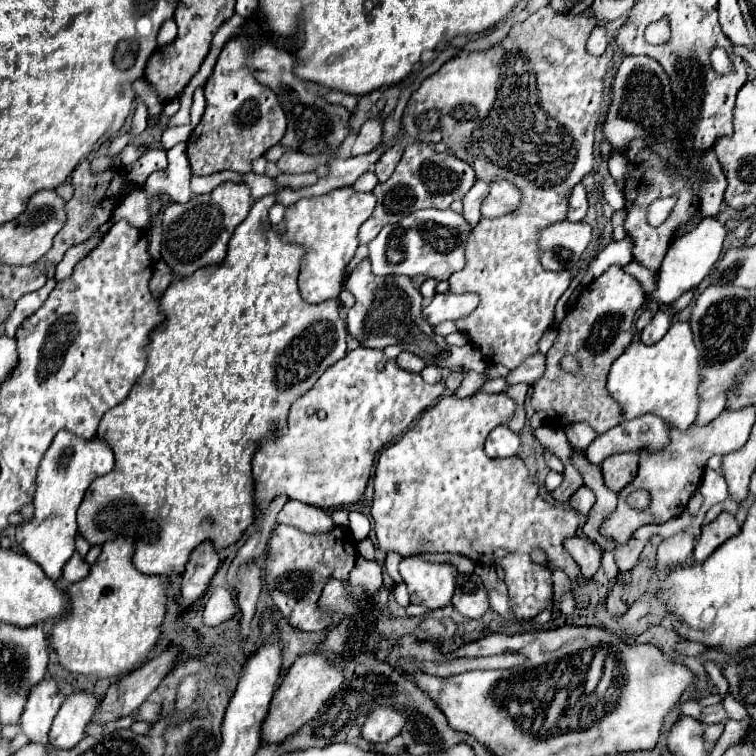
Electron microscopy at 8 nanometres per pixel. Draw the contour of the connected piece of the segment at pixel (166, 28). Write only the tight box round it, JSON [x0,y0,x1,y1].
[158,19,178,47]

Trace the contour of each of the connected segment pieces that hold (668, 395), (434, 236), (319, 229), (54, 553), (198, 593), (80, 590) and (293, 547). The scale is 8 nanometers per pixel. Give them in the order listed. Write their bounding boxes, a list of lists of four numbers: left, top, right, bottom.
[[606,321,700,429],[368,209,470,281],[286,187,376,303],[16,431,114,579],[180,541,220,609],[50,537,166,679],[266,525,356,631]]

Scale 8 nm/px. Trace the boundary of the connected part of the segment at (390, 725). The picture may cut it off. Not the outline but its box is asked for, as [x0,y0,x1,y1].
[362,707,404,743]

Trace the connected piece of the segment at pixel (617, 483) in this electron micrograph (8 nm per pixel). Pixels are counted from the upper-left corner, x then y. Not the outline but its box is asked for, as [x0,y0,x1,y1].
[600,451,638,493]

